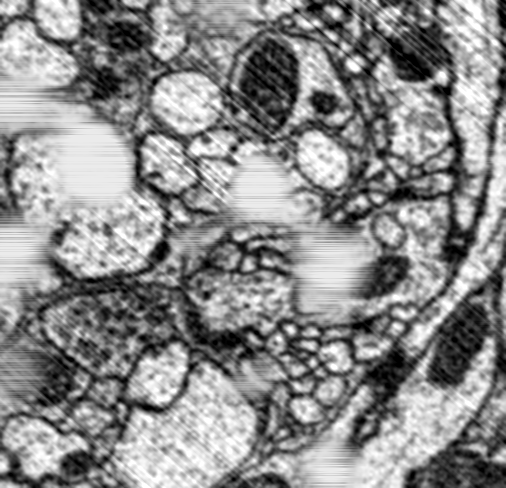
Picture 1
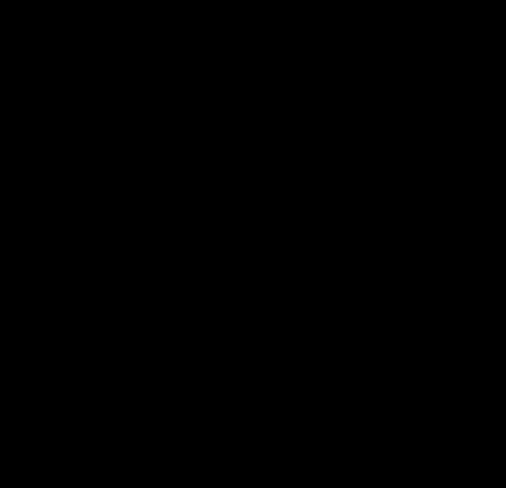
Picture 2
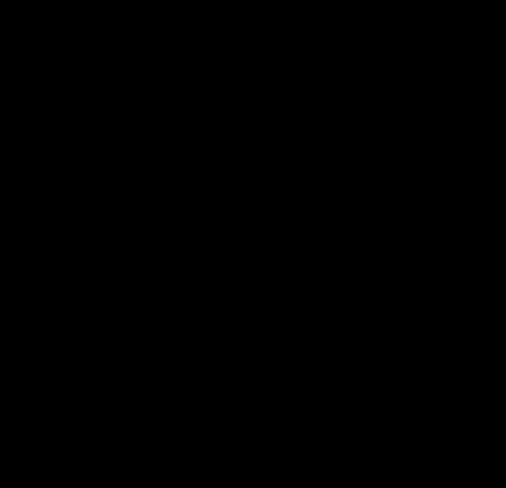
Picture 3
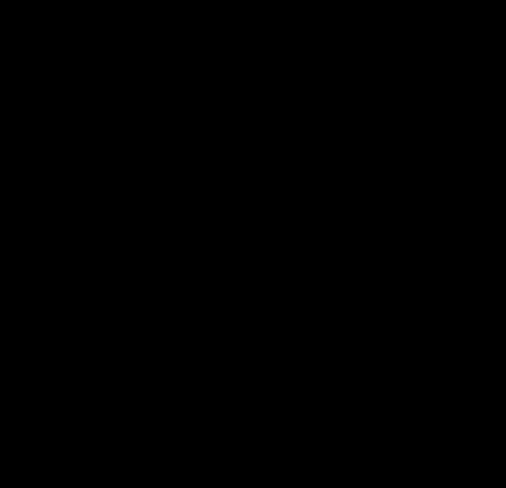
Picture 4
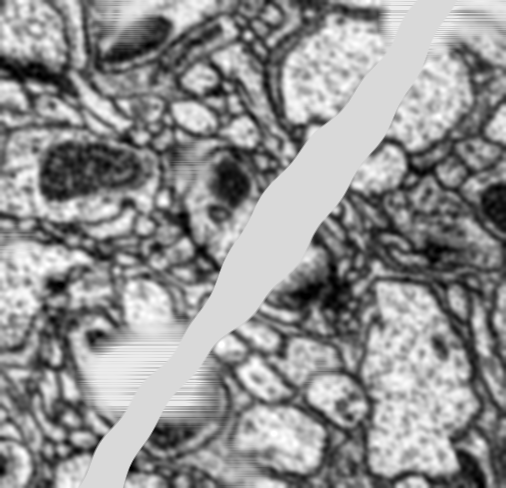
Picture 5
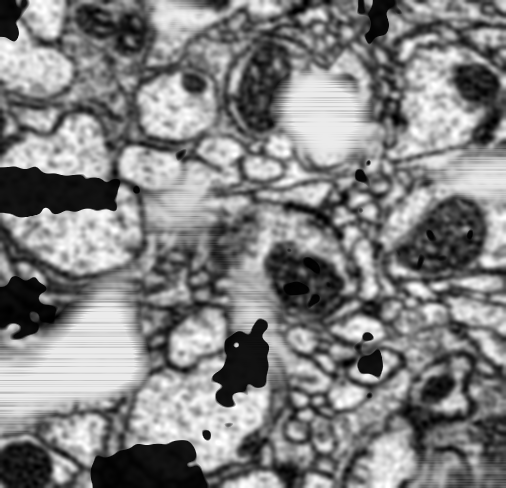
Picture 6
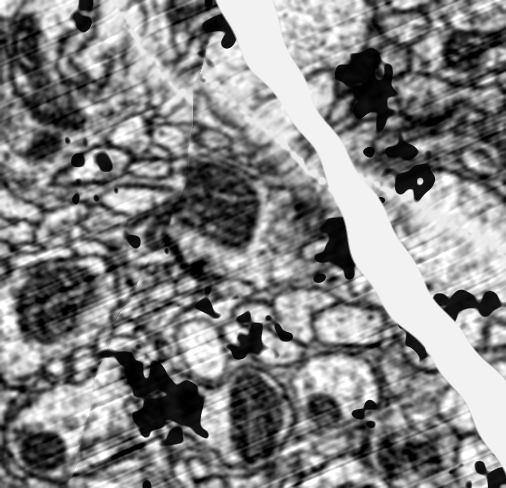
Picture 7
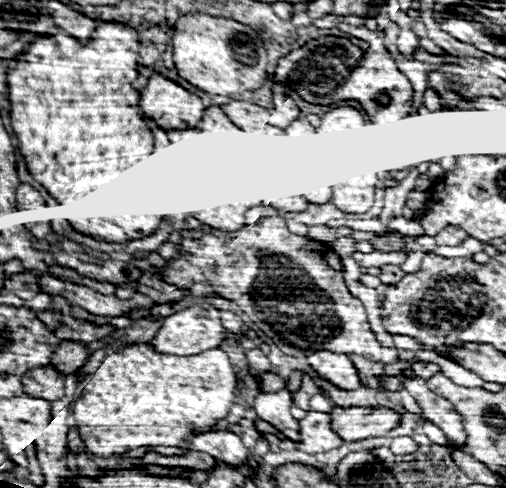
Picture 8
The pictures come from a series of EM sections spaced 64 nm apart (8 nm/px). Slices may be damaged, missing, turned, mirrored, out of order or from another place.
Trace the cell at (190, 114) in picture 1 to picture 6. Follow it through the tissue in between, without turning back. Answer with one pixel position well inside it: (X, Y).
(177, 106)

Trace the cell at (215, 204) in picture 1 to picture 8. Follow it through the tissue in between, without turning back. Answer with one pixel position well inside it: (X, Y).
(226, 213)

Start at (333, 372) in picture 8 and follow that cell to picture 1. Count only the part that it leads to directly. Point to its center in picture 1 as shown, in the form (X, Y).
(337, 356)

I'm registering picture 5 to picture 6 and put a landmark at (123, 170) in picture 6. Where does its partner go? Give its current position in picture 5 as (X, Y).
(362, 408)

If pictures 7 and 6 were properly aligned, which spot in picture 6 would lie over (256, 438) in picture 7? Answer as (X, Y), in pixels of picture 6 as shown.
(270, 61)

